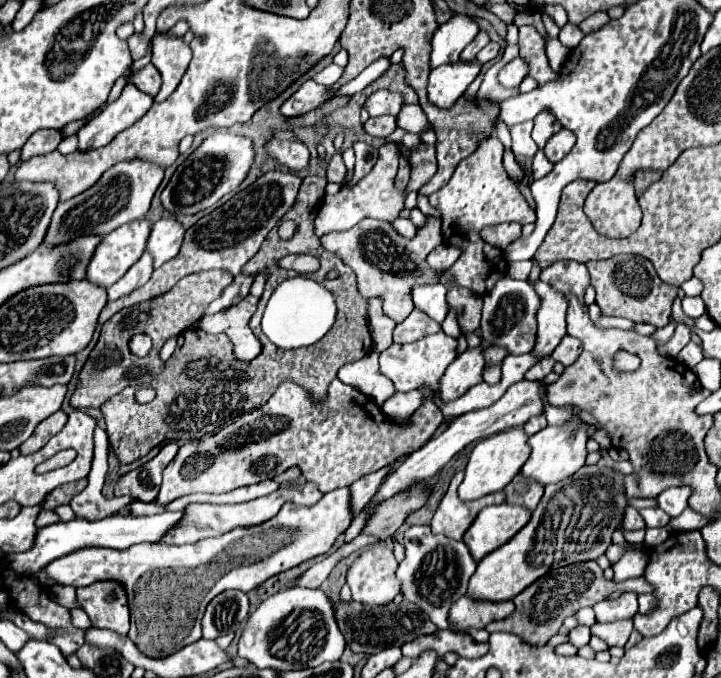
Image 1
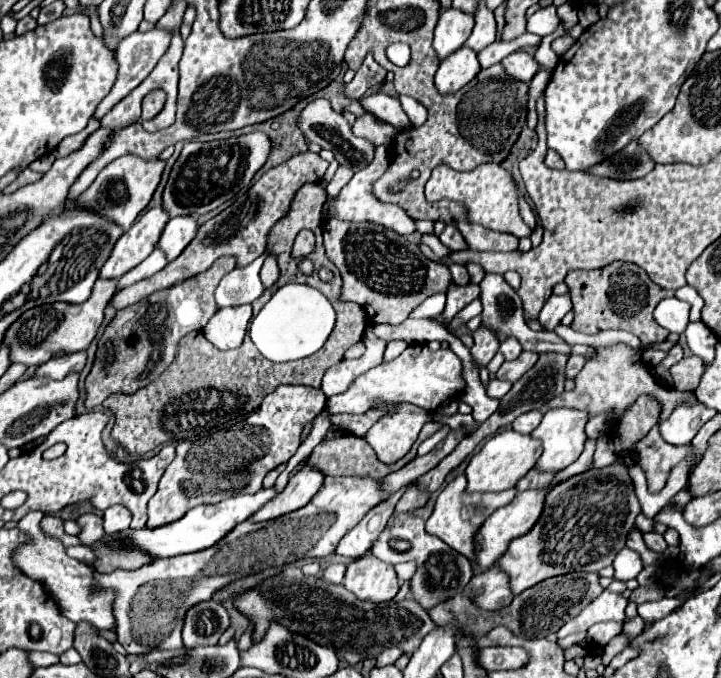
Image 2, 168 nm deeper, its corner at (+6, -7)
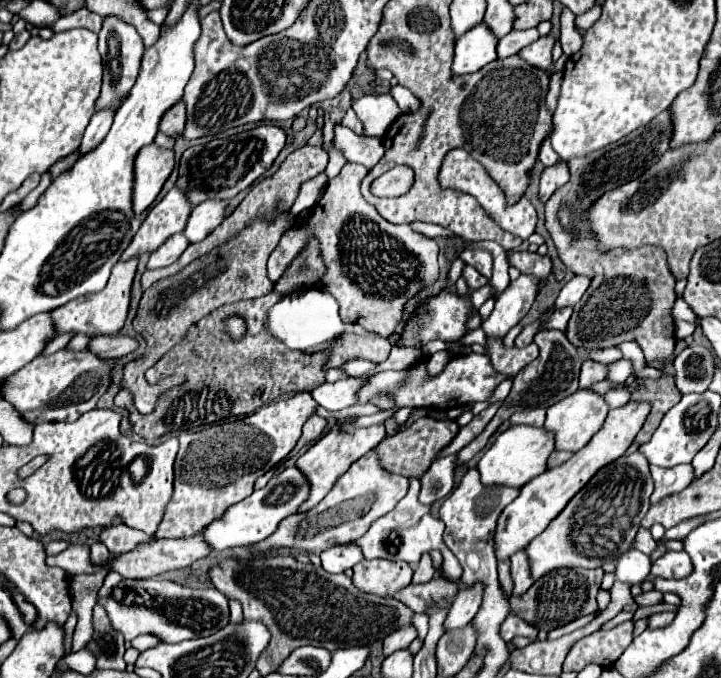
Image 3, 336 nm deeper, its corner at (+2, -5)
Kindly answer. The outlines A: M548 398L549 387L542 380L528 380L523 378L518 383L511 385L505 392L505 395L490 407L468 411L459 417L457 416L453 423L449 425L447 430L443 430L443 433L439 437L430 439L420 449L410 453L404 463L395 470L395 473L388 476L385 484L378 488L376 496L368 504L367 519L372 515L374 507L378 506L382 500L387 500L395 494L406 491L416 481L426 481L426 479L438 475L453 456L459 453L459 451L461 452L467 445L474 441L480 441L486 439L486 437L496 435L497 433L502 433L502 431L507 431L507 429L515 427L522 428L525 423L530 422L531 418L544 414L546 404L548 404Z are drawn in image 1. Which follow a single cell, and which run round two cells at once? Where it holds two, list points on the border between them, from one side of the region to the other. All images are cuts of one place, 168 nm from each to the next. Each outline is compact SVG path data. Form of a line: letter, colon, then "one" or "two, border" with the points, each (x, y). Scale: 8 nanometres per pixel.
A: one

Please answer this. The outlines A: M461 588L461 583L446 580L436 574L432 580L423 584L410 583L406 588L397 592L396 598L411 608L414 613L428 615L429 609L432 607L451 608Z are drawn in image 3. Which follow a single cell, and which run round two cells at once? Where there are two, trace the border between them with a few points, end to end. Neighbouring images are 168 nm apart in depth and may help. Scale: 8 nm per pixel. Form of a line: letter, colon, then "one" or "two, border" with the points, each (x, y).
A: one

